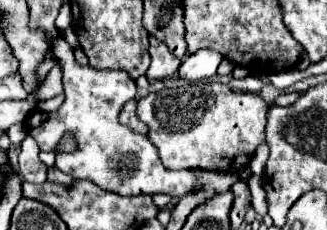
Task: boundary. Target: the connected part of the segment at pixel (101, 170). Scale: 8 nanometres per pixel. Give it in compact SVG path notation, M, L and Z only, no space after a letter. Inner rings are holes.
M57 38L55 42L55 58L63 66L65 102L57 112L33 112L25 124L41 150L57 150L67 132L75 136L75 150L65 158L55 160L55 166L61 172L77 180L91 180L103 190L123 196L169 194L180 198L193 187L198 190L193 170L167 170L147 136L135 134L131 128L119 124L117 116L121 106L135 98L137 92L135 80L129 78L129 74L121 70L93 70L91 66L79 66L73 58L73 48L63 38Z

